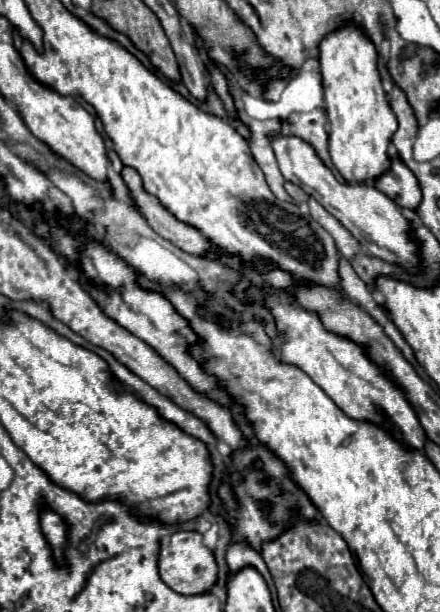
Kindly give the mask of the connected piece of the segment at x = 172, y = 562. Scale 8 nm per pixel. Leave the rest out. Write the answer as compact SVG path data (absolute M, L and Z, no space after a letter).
M174 532L168 546L160 550L160 576L162 580L180 594L202 594L212 590L216 584L216 560L212 550L202 544L202 536L198 532Z

